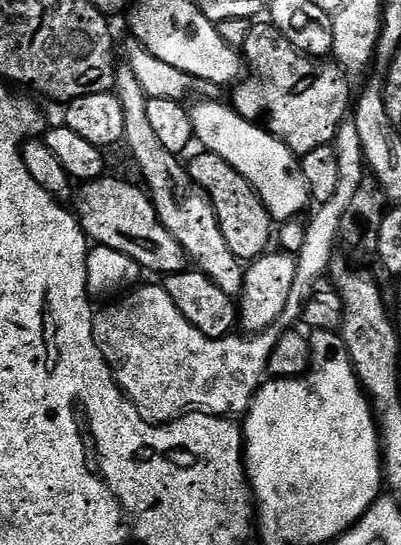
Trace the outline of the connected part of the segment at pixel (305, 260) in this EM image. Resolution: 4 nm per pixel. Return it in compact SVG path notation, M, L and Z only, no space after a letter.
M347 122L340 126L333 145L336 150L336 163L340 166L336 169L336 194L332 194L332 198L328 198L328 202L317 205L313 209L313 212L315 211L314 217L308 220L306 224L304 250L297 252L298 269L296 270L296 278L292 282L292 290L288 294L288 302L284 306L280 321L281 327L286 330L293 329L301 321L302 307L314 293L314 289L319 282L329 273L330 262L336 256L334 242L336 244L340 238L338 235L340 218L344 218L344 213L347 212L348 206L352 203L353 195L356 194L356 190L362 185L362 181L368 174L366 159L360 146L360 134L353 122Z

